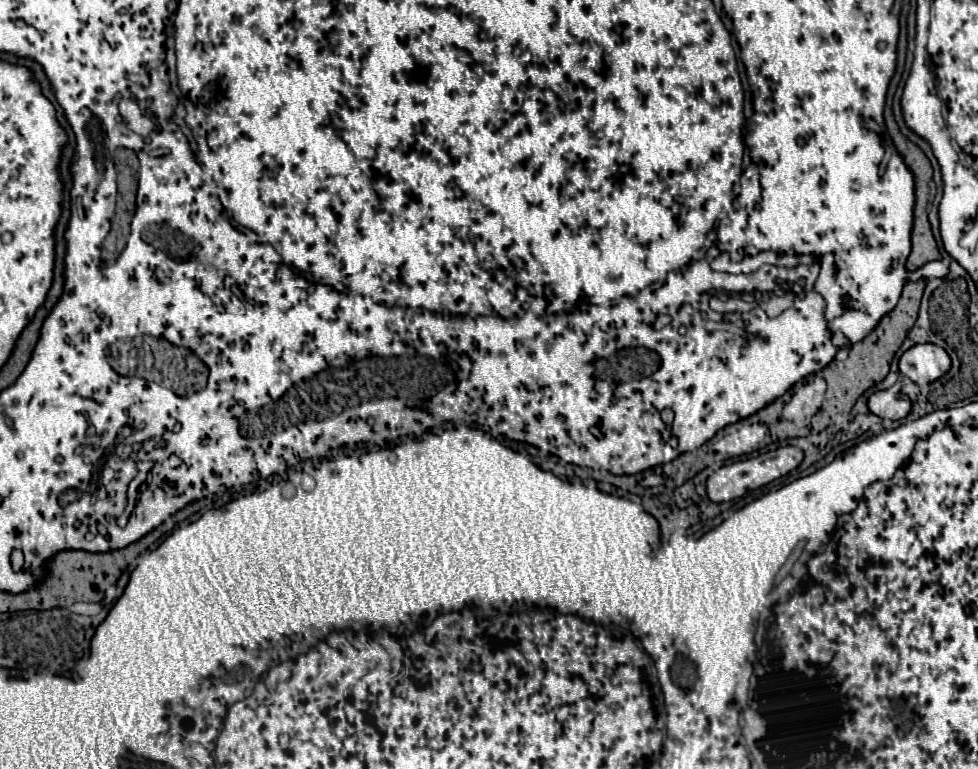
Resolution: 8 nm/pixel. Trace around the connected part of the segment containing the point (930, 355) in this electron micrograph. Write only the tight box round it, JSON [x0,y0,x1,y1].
[900,344,952,384]

